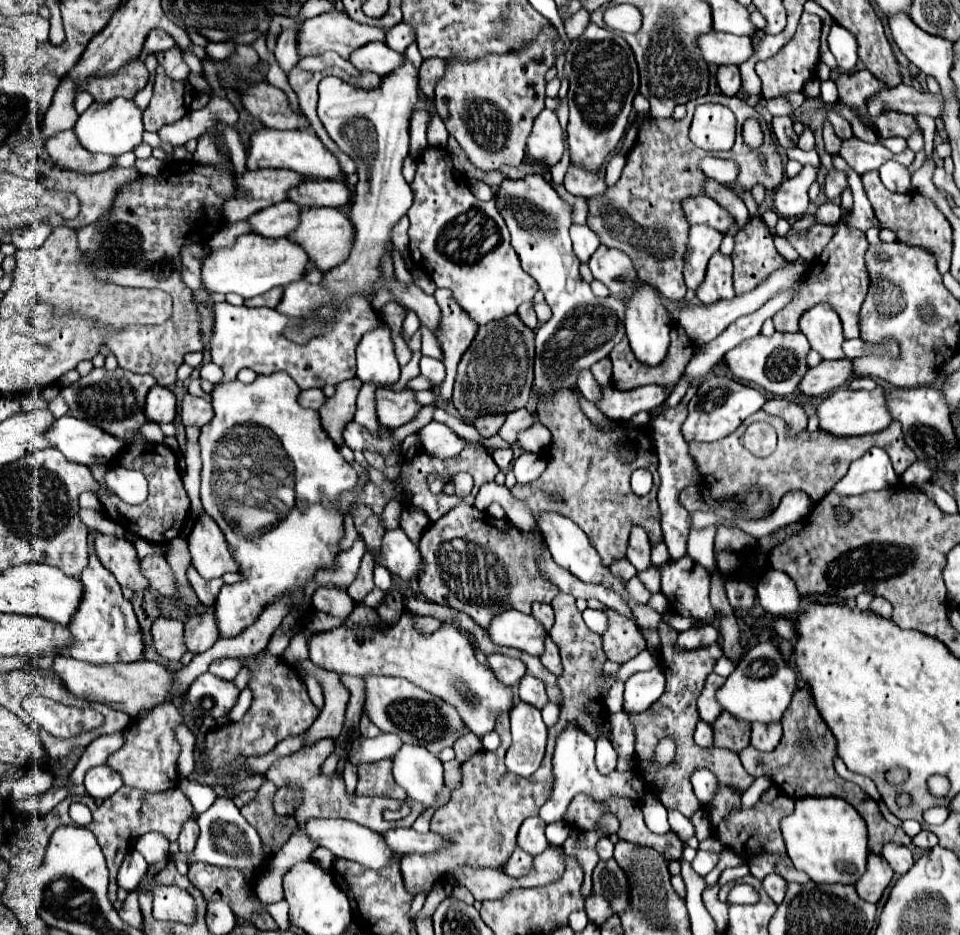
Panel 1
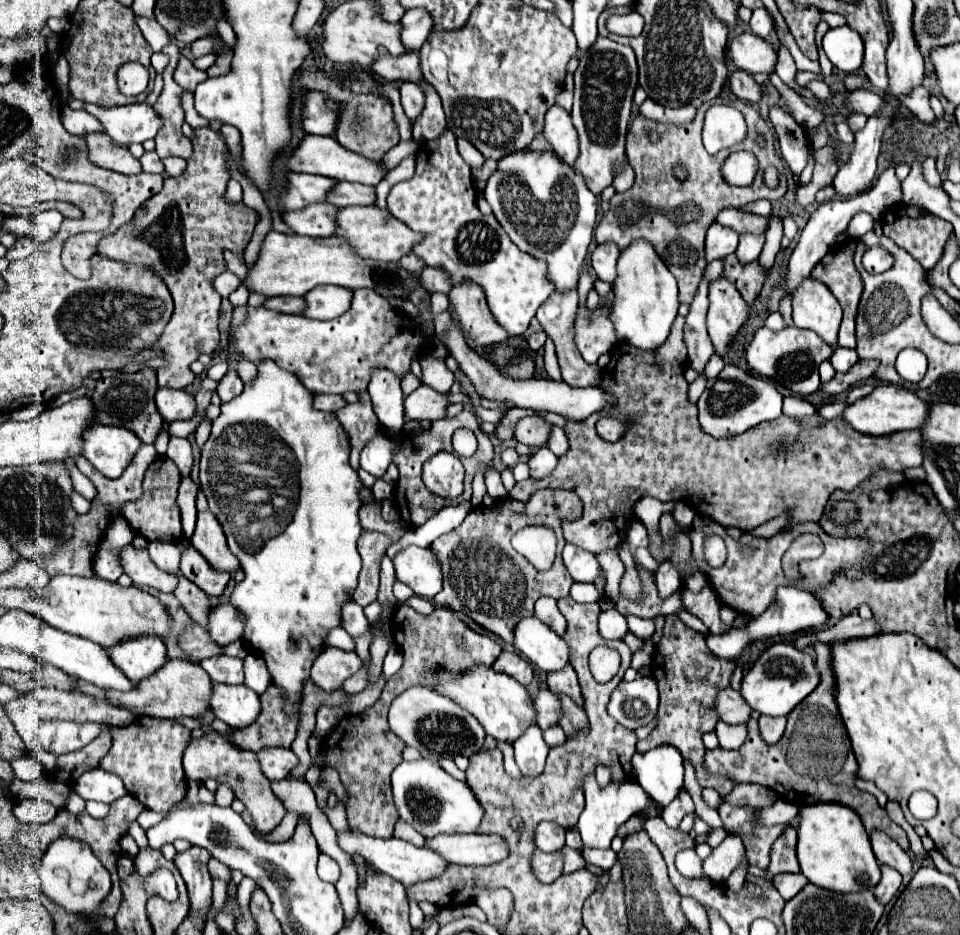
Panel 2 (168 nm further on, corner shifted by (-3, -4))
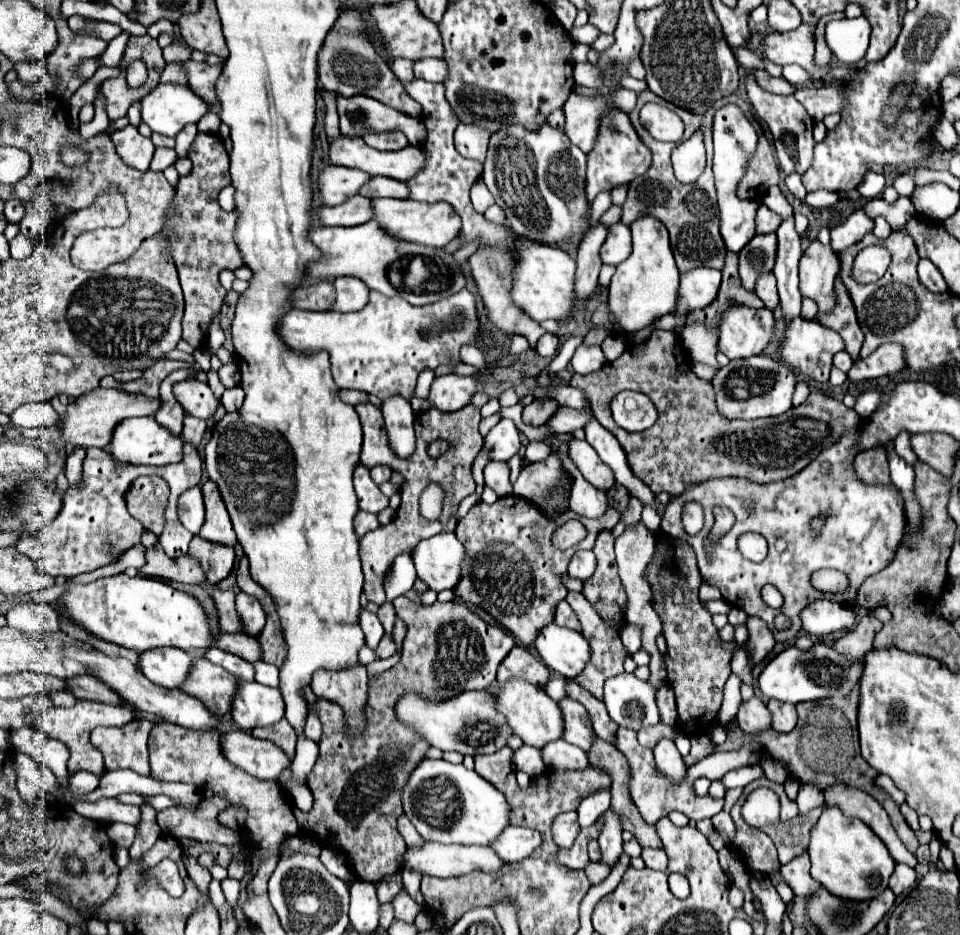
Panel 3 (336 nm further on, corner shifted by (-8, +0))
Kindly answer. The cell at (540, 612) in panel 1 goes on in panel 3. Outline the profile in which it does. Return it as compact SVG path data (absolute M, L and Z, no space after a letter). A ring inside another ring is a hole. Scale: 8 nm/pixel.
M561 601L561 603L557 605L555 623L557 623L557 625L561 625L561 627L567 627L567 629L575 629L575 631L581 631L579 619L577 619L575 611L569 607L569 603L567 603L567 601Z

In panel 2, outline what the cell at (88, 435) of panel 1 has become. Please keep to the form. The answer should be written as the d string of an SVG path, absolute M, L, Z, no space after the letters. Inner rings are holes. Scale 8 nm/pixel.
M92 425L82 433L82 457L108 479L122 475L140 445L142 441L122 427Z

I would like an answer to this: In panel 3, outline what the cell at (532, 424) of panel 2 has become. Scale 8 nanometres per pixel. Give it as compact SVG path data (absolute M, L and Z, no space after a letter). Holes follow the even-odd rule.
M561 407L555 413L555 419L551 419L551 423L547 423L551 429L555 429L555 433L561 435L571 435L575 429L583 429L587 425L587 421L593 419L593 411L585 409L585 411L577 411L571 407Z

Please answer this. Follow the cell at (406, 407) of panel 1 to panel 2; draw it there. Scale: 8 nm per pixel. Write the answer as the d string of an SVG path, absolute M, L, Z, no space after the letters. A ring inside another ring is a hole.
M420 385L404 399L404 419L406 421L436 421L444 417L446 395Z

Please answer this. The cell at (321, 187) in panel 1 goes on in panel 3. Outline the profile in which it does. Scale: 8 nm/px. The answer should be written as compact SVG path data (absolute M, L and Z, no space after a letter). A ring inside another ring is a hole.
M373 177L363 189L359 191L365 197L395 197L395 199L409 199L409 187L403 181L391 177Z

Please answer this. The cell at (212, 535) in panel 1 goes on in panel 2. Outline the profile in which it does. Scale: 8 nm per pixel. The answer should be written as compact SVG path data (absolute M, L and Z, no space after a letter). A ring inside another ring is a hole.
M198 495L196 505L198 505L198 523L196 523L196 531L192 535L194 549L210 563L210 567L214 571L222 571L222 573L238 571L240 569L238 559L230 553L224 531L222 531L218 519L210 513L206 497Z

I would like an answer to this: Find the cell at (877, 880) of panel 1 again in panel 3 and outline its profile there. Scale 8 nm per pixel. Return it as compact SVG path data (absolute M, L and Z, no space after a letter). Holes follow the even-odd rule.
M897 863L895 867L895 873L891 875L891 881L889 881L889 889L895 893L895 895L901 895L905 893L907 889L911 889L917 881L917 873L915 869L903 865L903 863Z

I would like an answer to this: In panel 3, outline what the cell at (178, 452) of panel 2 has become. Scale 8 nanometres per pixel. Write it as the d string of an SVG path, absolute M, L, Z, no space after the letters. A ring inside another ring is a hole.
M187 443L185 457L179 465L167 465L167 467L147 467L147 465L129 465L129 463L117 463L111 459L111 455L105 449L91 447L87 449L87 457L83 461L83 483L75 489L69 487L63 495L63 507L57 513L57 517L45 525L39 533L21 537L15 545L15 549L23 555L27 555L31 561L35 561L45 573L57 577L75 577L81 573L91 573L99 567L113 565L117 559L131 549L133 545L140 543L142 525L127 513L125 507L125 493L131 485L131 481L139 475L159 475L163 477L169 487L169 505L165 511L165 531L159 537L161 547L169 557L179 557L187 553L189 541L193 535L181 525L177 519L177 499L183 491L189 487L199 485L201 481L201 457L195 447Z

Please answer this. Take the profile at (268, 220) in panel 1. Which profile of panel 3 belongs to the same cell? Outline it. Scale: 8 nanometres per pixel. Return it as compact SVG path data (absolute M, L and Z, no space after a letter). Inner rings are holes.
M355 195L343 205L323 207L319 211L319 217L321 217L321 223L327 227L361 225L361 223L367 223L373 219L373 201L369 197Z

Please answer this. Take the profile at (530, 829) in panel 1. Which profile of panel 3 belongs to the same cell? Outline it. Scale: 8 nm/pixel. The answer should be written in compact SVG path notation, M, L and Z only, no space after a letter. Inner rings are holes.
M561 813L557 815L555 823L553 823L553 839L559 847L571 847L575 837L579 835L581 827L577 823L577 813Z

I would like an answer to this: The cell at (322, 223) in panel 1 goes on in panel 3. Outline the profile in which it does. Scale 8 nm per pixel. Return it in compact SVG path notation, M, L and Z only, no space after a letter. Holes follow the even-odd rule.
M373 199L373 209L375 209L373 219L377 223L381 223L391 235L411 243L445 247L461 231L461 217L449 203L421 203L413 199Z

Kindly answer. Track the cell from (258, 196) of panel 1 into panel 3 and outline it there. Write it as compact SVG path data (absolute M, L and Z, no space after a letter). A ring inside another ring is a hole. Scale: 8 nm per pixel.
M325 167L319 175L319 191L321 201L325 205L339 205L359 193L359 189L371 179L359 169L351 167Z

